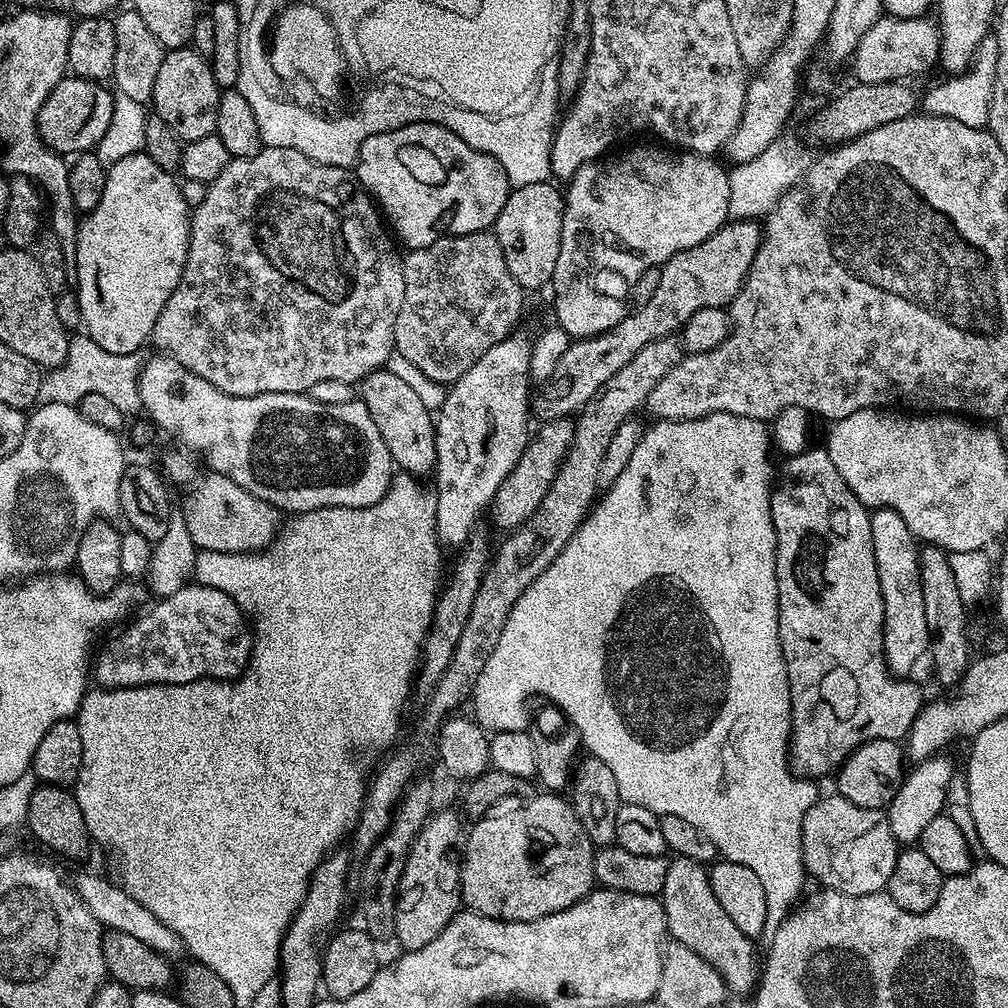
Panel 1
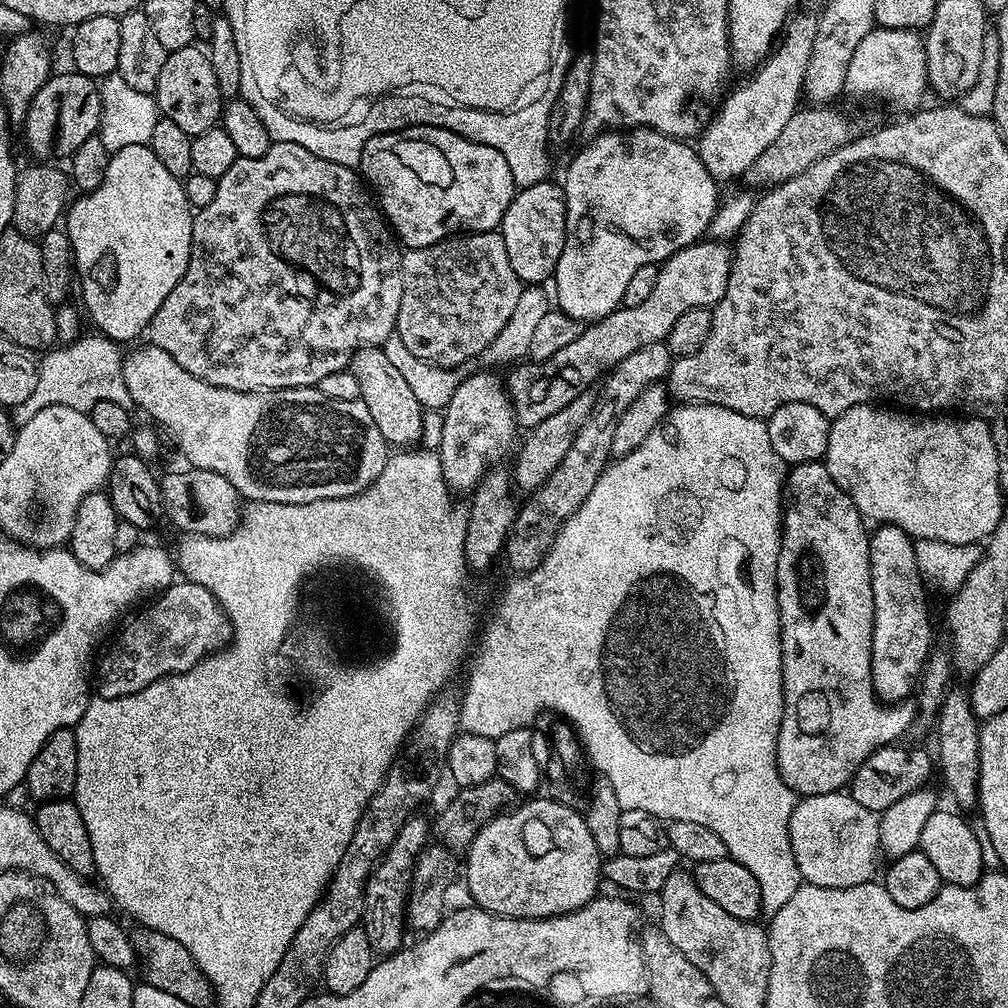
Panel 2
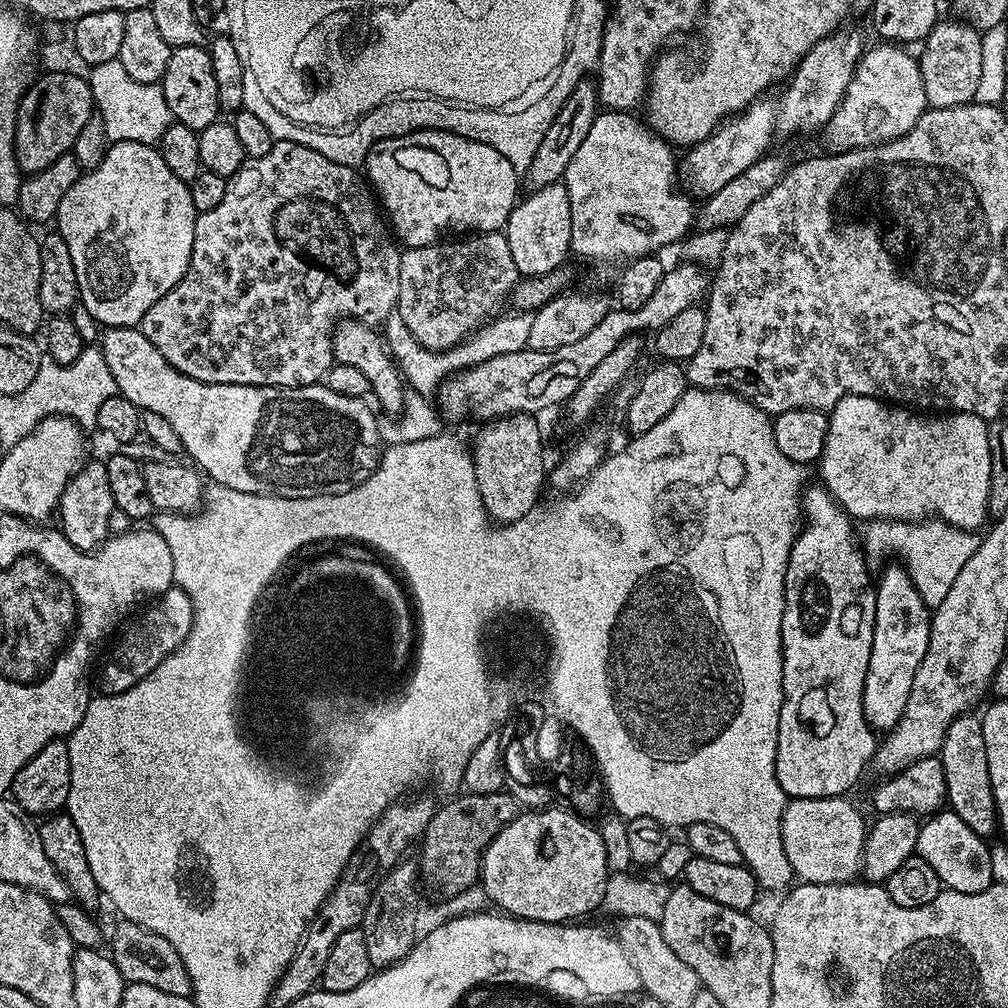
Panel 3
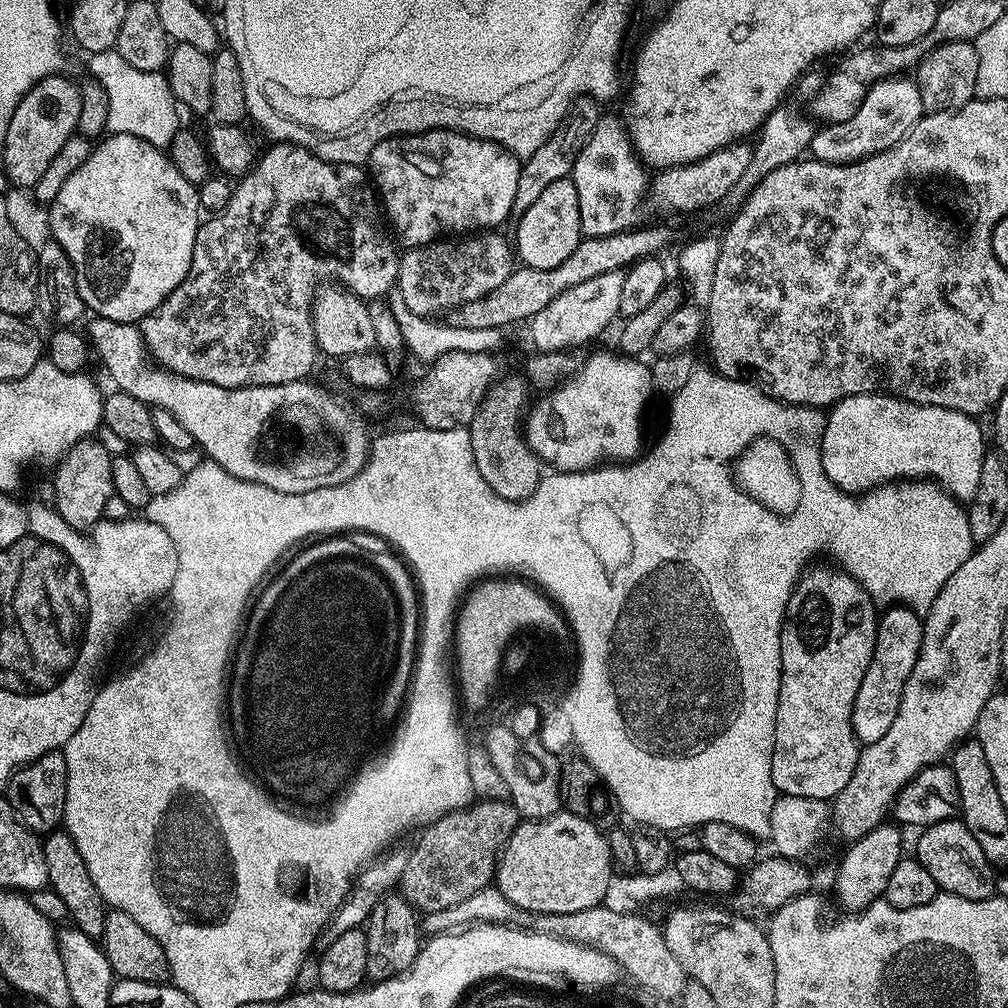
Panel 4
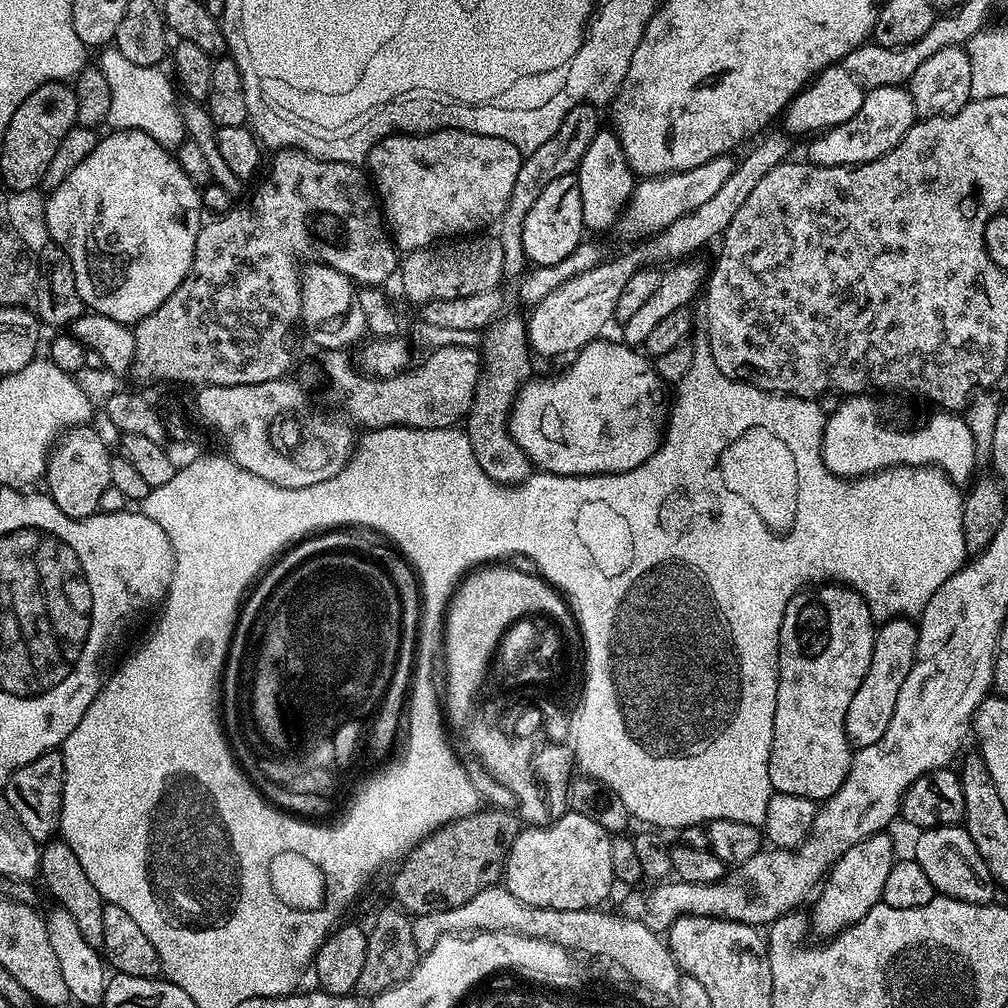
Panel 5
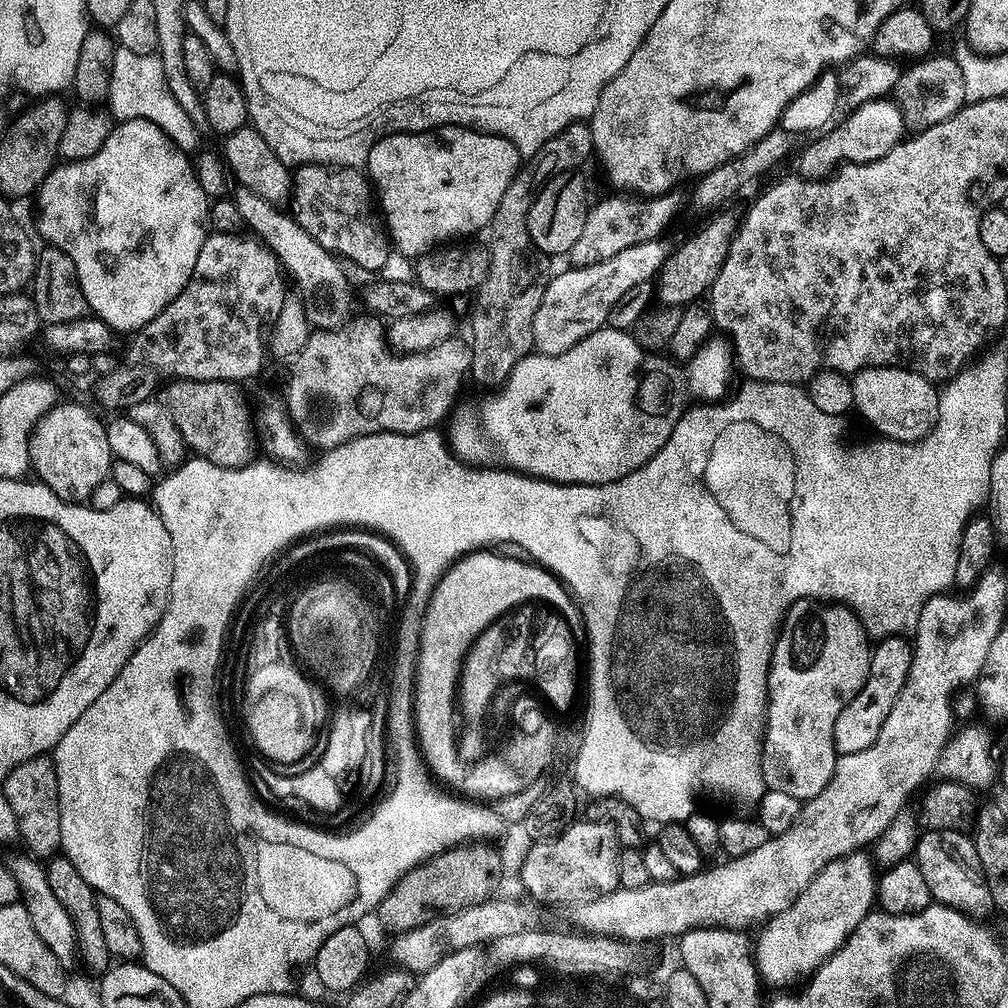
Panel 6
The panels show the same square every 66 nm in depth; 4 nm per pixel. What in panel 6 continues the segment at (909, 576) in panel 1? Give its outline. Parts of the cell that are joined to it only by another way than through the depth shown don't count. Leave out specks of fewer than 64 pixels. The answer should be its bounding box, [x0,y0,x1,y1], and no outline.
[834,634,913,756]

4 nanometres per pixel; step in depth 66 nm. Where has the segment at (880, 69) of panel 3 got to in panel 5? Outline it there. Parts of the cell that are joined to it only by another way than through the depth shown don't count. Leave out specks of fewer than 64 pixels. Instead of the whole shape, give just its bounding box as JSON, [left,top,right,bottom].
[807,87,918,166]

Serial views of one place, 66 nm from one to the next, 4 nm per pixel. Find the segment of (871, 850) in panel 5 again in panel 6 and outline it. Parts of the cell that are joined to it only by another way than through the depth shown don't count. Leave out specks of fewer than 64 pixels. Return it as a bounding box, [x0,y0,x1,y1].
[754,850,878,986]

